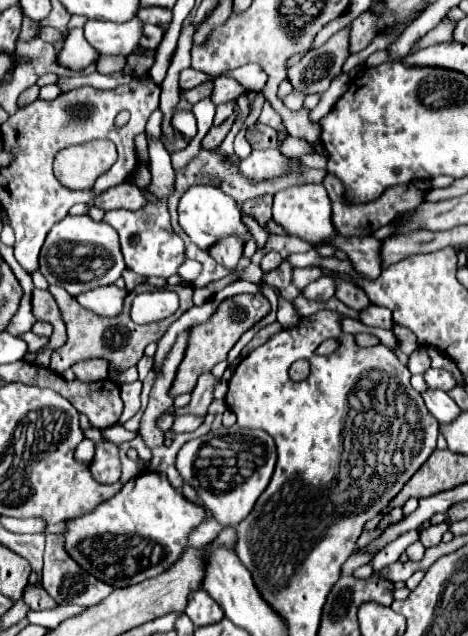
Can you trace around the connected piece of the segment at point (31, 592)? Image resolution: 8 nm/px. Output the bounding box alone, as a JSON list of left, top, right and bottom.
[23,582,59,610]

